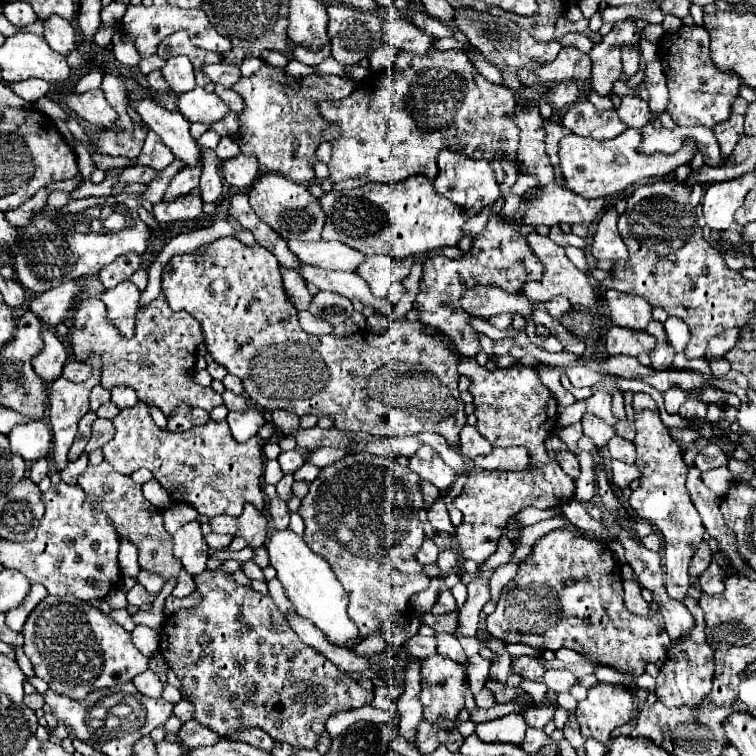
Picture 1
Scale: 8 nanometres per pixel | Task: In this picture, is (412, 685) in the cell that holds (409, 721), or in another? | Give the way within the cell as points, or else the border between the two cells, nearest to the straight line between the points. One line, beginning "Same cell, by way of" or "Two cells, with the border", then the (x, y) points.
Same cell, by way of (406, 703)

